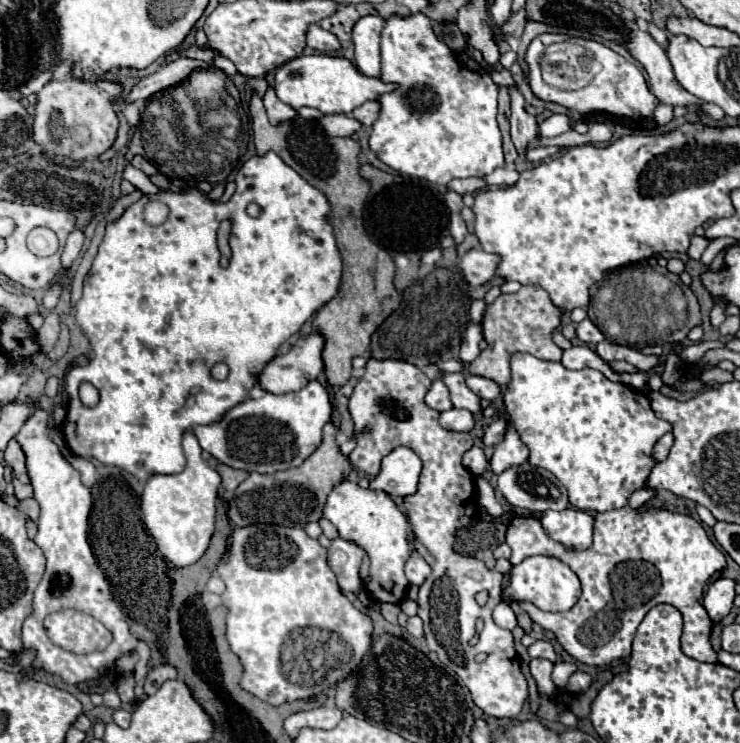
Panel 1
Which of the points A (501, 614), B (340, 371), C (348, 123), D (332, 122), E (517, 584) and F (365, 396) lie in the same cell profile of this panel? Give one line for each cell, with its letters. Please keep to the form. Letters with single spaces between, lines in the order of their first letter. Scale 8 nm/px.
A
B
C D
E
F

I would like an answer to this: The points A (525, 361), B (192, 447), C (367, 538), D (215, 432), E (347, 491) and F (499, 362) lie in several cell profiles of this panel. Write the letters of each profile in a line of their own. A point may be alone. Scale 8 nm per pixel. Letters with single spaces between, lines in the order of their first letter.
A
B
C E
D
F

